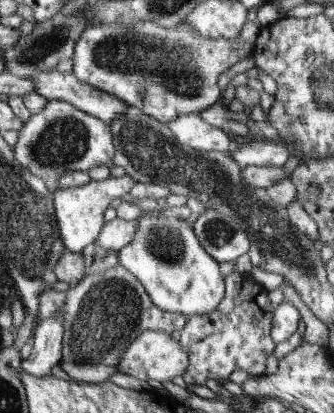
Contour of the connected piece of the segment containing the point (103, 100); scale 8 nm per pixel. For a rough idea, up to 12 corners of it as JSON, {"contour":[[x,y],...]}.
{"contour":[[45,70],[30,76],[48,101],[69,102],[109,123],[129,105],[78,80]]}

